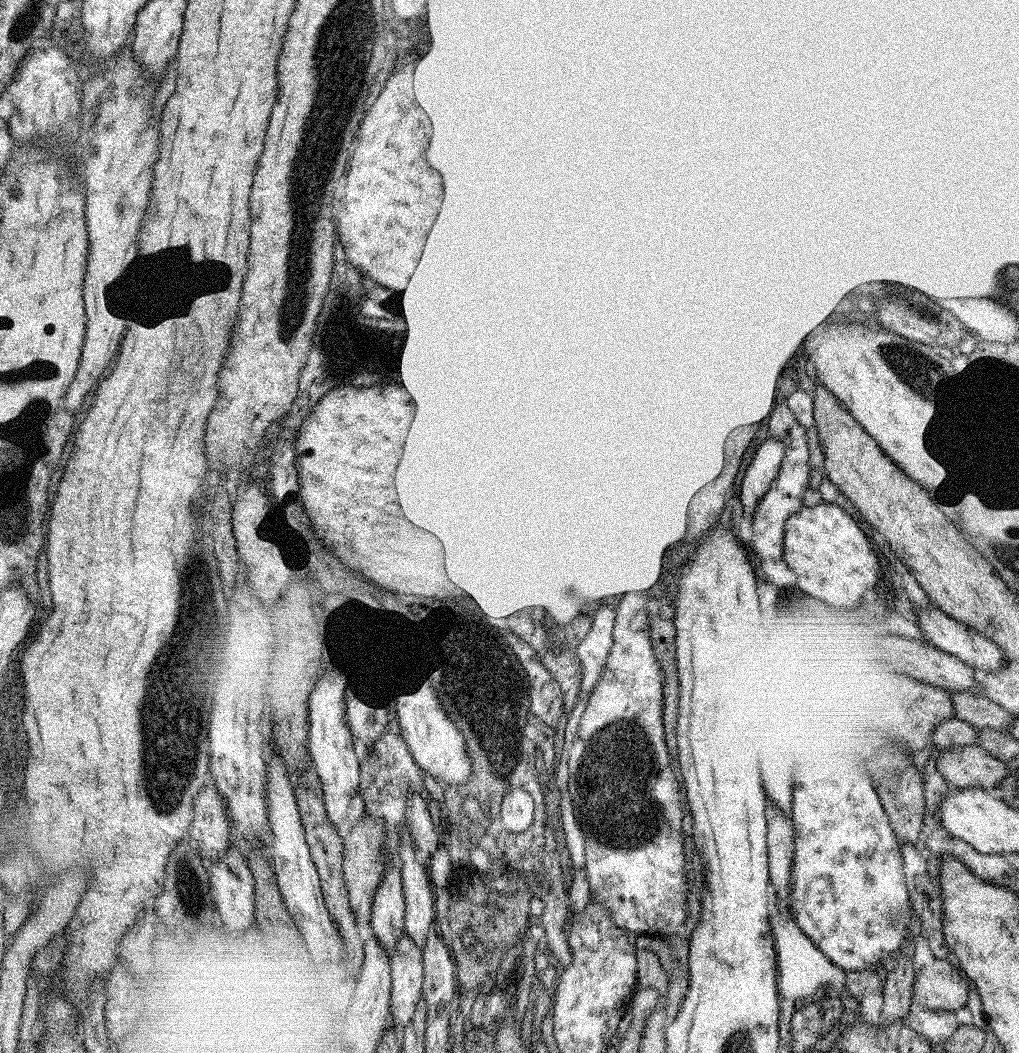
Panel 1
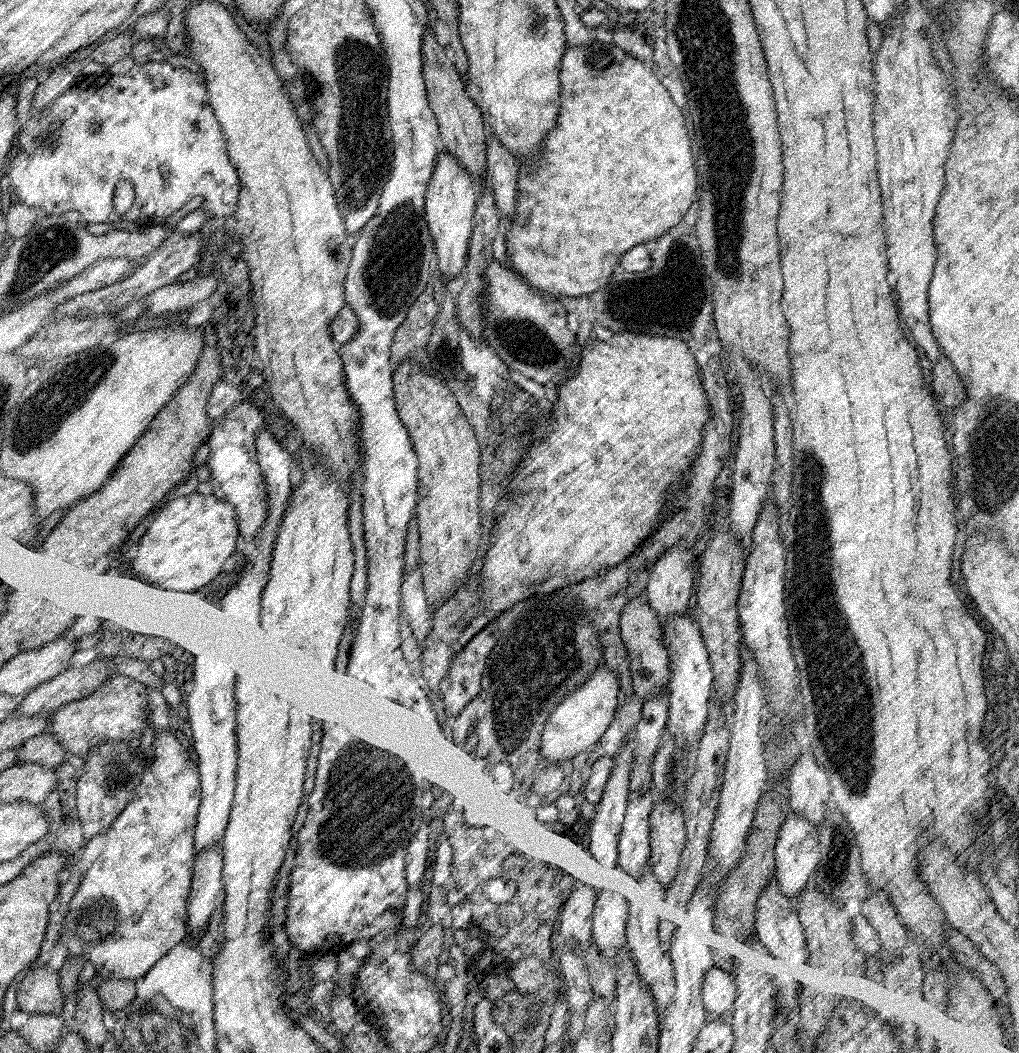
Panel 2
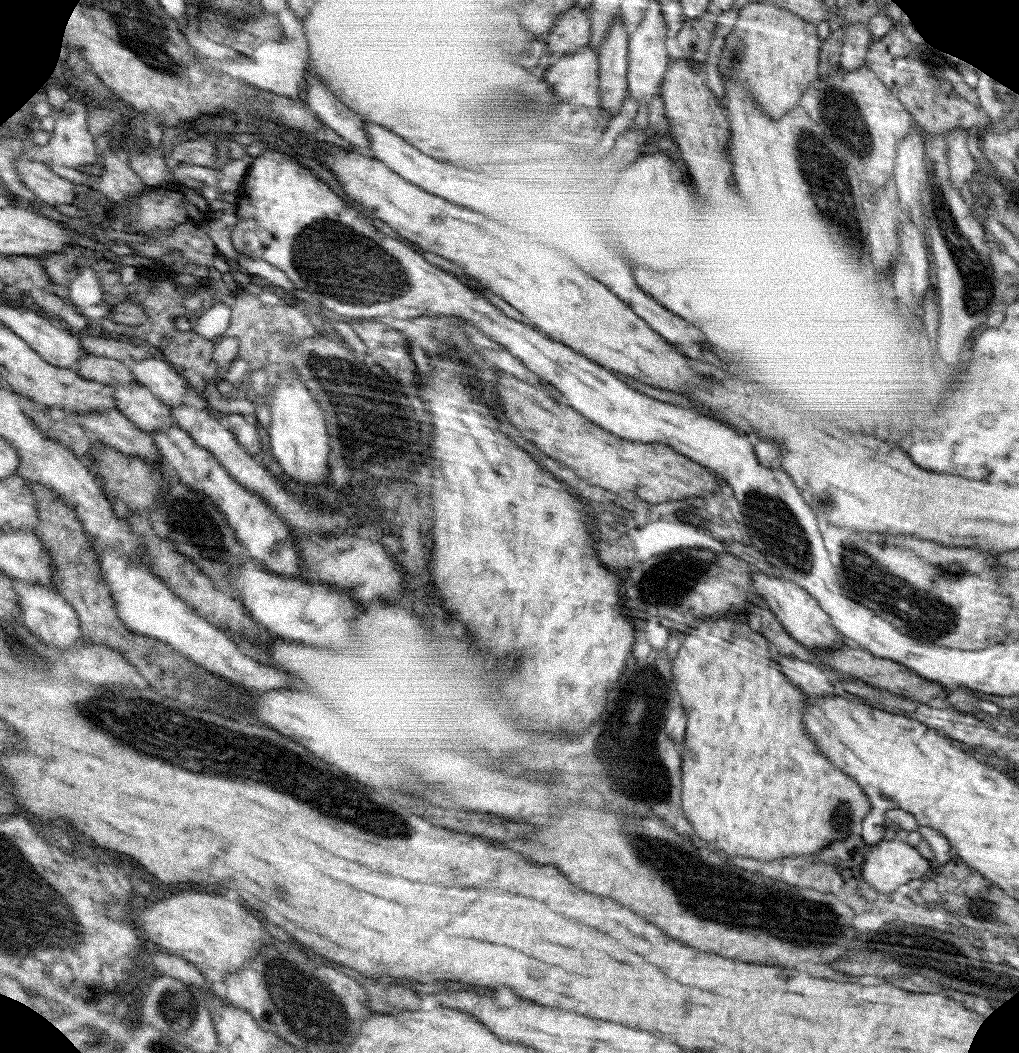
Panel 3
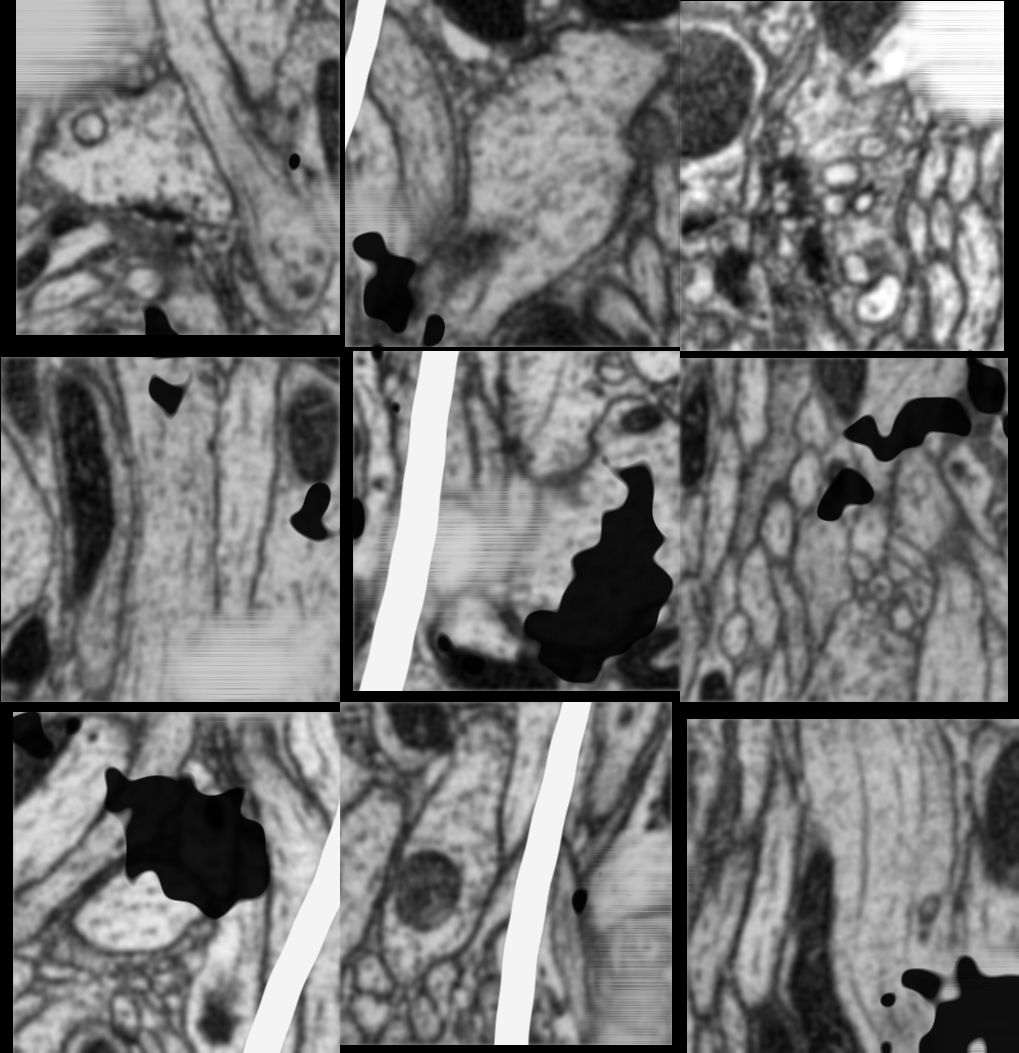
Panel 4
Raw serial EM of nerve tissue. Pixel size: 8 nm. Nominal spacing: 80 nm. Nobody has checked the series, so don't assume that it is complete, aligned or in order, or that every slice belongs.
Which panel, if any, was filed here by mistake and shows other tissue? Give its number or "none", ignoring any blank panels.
none

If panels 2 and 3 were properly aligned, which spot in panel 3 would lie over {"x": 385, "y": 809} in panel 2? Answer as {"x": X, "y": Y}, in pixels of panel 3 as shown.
{"x": 334, "y": 276}

